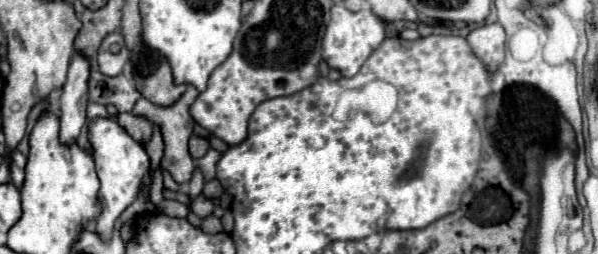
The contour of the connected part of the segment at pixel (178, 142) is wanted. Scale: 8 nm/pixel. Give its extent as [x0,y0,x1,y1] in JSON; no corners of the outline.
[133,85,199,183]

